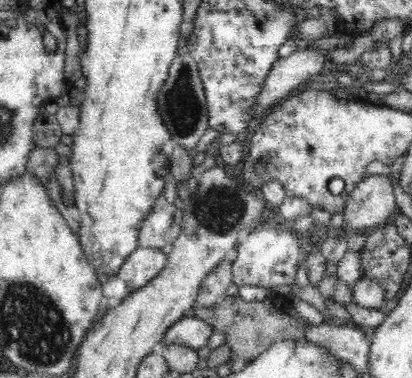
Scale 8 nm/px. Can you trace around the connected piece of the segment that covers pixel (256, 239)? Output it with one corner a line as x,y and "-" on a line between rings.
258,227
242,234
236,246
237,256
232,264
232,282
239,286
263,286
274,290
280,284
293,286
293,276
299,266
299,242
297,234
284,229

